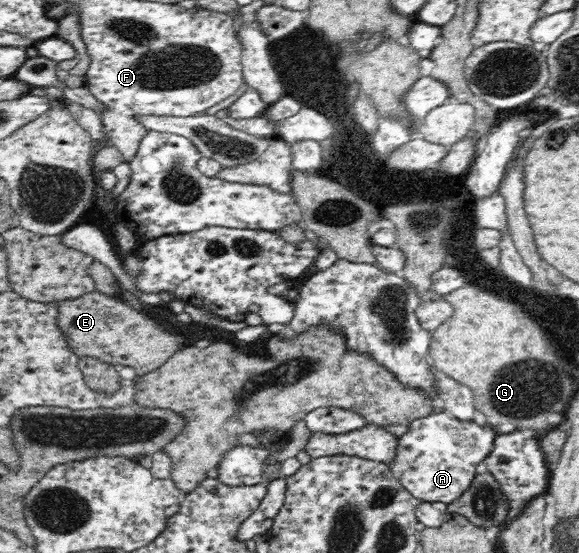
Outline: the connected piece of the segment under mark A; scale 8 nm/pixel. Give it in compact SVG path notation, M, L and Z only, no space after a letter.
M445 410L413 420L408 431L397 438L397 454L389 464L393 475L417 499L425 502L443 502L449 504L459 499L469 488L477 472L481 470L483 460L493 448L493 440L497 432L491 425L480 426L475 421L463 421L455 418Z

